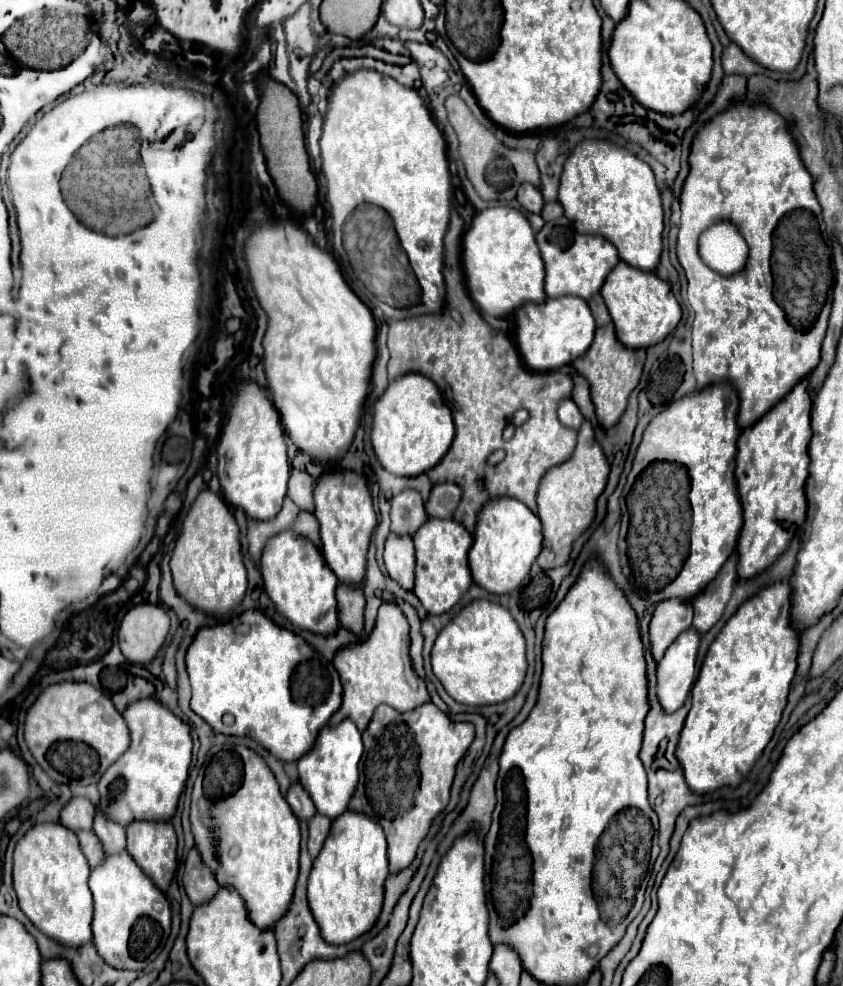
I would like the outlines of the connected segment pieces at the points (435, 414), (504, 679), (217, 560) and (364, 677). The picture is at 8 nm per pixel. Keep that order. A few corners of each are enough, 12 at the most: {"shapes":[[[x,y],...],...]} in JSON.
{"shapes":[[[407,372],[373,406],[385,470],[417,476],[455,436],[433,380]],[[473,600],[431,664],[469,706],[515,696],[525,638],[507,608]],[[201,490],[175,542],[177,592],[215,616],[245,596],[239,526]],[[383,600],[371,634],[337,650],[343,700],[329,722],[363,732],[379,704],[431,700],[409,624]]]}

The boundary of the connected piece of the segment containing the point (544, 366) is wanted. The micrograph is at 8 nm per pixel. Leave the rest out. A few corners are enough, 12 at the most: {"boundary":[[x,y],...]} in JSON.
{"boundary":[[581,298],[517,310],[517,346],[537,372],[587,352],[595,320]]}

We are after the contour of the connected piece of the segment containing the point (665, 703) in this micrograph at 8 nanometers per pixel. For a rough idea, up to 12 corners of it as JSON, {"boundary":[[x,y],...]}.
{"boundary":[[685,630],[657,666],[667,712],[683,706],[695,682],[697,630]]}

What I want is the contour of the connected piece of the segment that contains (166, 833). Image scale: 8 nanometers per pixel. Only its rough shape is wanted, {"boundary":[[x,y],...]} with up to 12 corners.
{"boundary":[[161,822],[127,826],[127,852],[167,890],[177,836]]}

